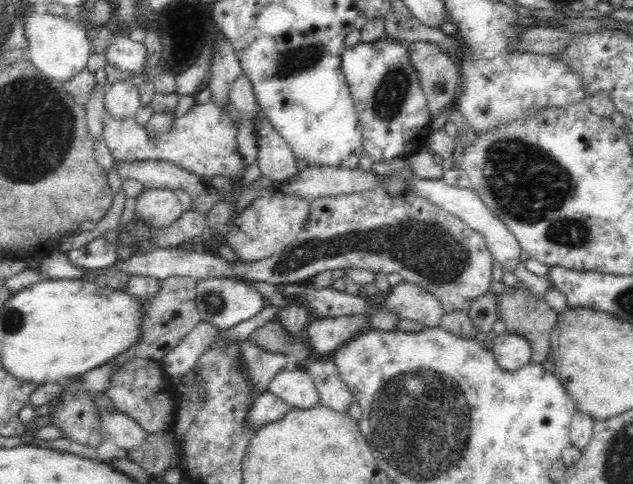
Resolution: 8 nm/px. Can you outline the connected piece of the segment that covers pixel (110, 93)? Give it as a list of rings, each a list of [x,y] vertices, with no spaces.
[[[118,79],[112,85],[107,85],[104,104],[115,119],[135,117],[141,107],[139,87],[130,81]]]

